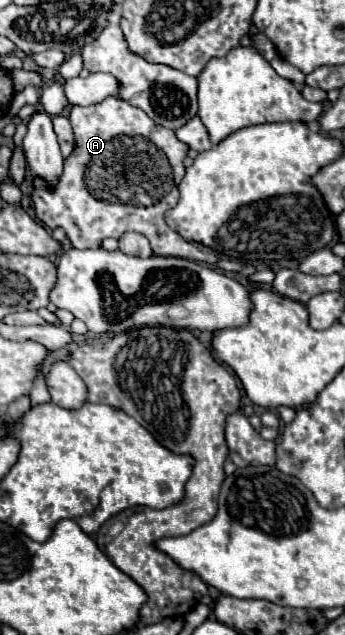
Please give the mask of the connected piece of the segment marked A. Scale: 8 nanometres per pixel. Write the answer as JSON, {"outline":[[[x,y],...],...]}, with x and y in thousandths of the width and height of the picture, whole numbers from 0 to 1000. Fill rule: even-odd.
{"outline":[[[310,154],[252,170],[212,167],[200,189],[217,208],[217,239],[188,252],[183,277],[159,299],[136,299],[125,283],[101,283],[96,324],[136,359],[183,359],[217,391],[287,391],[316,372],[409,365],[455,403],[513,403],[606,419],[629,413],[612,394],[542,381],[478,353],[472,337],[513,321],[530,249],[548,239],[548,230],[519,224],[501,205],[467,202],[414,173],[351,154]],[[490,243],[519,243],[519,255],[496,255]],[[501,258],[519,258],[525,268],[501,268]]]}

